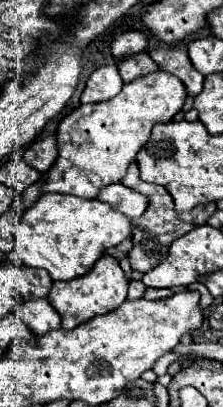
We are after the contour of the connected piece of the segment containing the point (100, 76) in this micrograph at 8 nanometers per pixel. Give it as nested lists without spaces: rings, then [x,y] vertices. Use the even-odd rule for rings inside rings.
[[[103,65],[91,73],[87,87],[81,95],[81,103],[99,103],[113,99],[115,95],[119,95],[121,87],[123,81],[119,79],[117,65]]]

